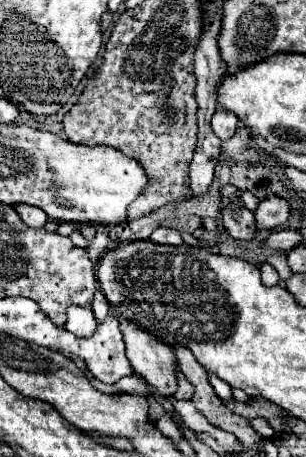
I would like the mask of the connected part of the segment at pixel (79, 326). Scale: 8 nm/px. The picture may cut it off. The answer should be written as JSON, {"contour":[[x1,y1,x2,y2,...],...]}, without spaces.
{"contour":[[69,307,67,309,67,323,65,329,75,333,77,337,91,337,95,331,95,315,91,307]]}

